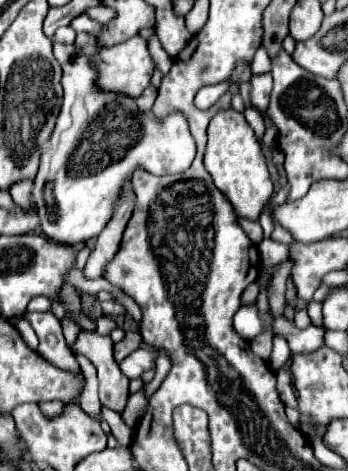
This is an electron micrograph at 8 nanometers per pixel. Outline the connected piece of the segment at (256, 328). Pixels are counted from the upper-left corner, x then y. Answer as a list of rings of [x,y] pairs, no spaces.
[[[255,305],[241,307],[233,317],[233,325],[235,325],[235,331],[239,333],[239,337],[243,337],[245,341],[251,341],[253,337],[257,337],[263,331],[263,323],[257,317]]]

